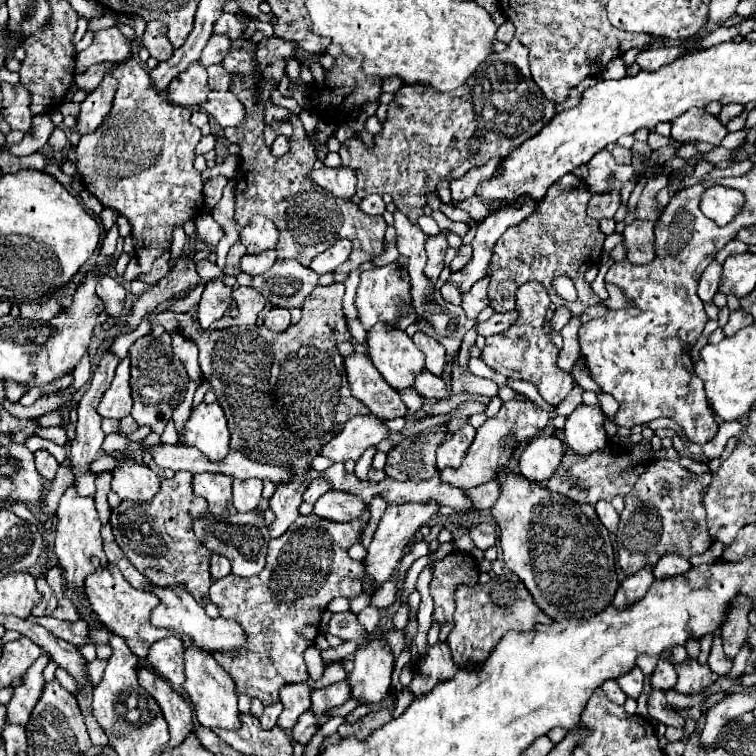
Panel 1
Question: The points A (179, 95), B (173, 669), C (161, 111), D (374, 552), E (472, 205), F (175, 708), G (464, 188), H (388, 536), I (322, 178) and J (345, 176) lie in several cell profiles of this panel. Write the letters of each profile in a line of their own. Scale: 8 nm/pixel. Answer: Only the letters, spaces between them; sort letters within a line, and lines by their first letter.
A
B
C
D H
E
F
G
I J

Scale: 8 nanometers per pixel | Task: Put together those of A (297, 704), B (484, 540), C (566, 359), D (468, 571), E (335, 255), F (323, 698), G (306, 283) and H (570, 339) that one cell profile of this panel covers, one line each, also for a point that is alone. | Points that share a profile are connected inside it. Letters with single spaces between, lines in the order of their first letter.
A
B
C H
D
E
F
G

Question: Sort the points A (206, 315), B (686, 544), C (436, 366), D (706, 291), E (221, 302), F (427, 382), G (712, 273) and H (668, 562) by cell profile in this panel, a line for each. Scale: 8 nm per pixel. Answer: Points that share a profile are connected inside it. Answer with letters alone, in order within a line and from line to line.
A E
B
C
D G
F
H

